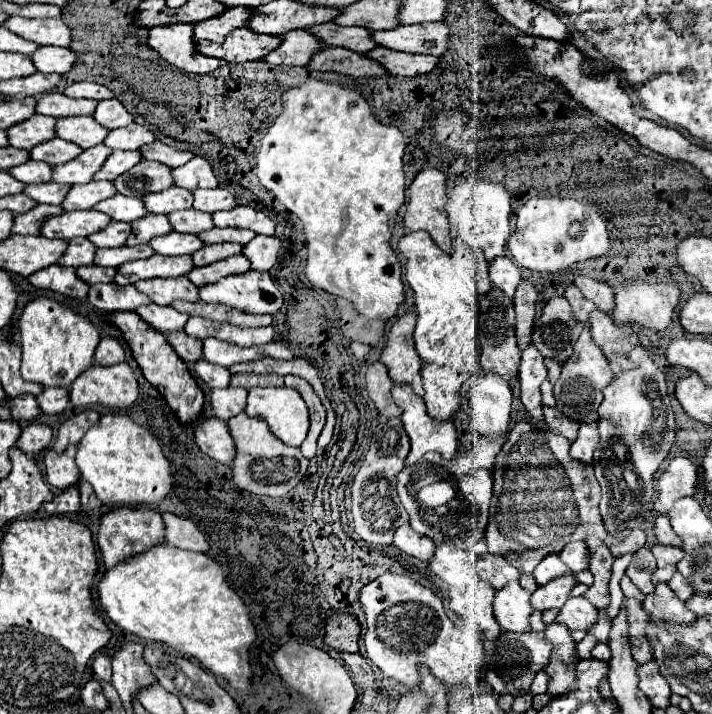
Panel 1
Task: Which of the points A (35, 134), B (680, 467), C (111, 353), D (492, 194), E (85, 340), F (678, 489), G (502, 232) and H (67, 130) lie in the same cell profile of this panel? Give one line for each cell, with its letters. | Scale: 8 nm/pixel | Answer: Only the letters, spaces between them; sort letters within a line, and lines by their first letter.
A
B F
C
D G
E
H

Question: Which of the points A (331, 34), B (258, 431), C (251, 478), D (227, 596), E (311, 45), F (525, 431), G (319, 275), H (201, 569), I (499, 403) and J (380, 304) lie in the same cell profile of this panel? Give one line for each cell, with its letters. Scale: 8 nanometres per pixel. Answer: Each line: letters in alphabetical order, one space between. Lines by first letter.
A
B C
D H
E
F
G J
I

